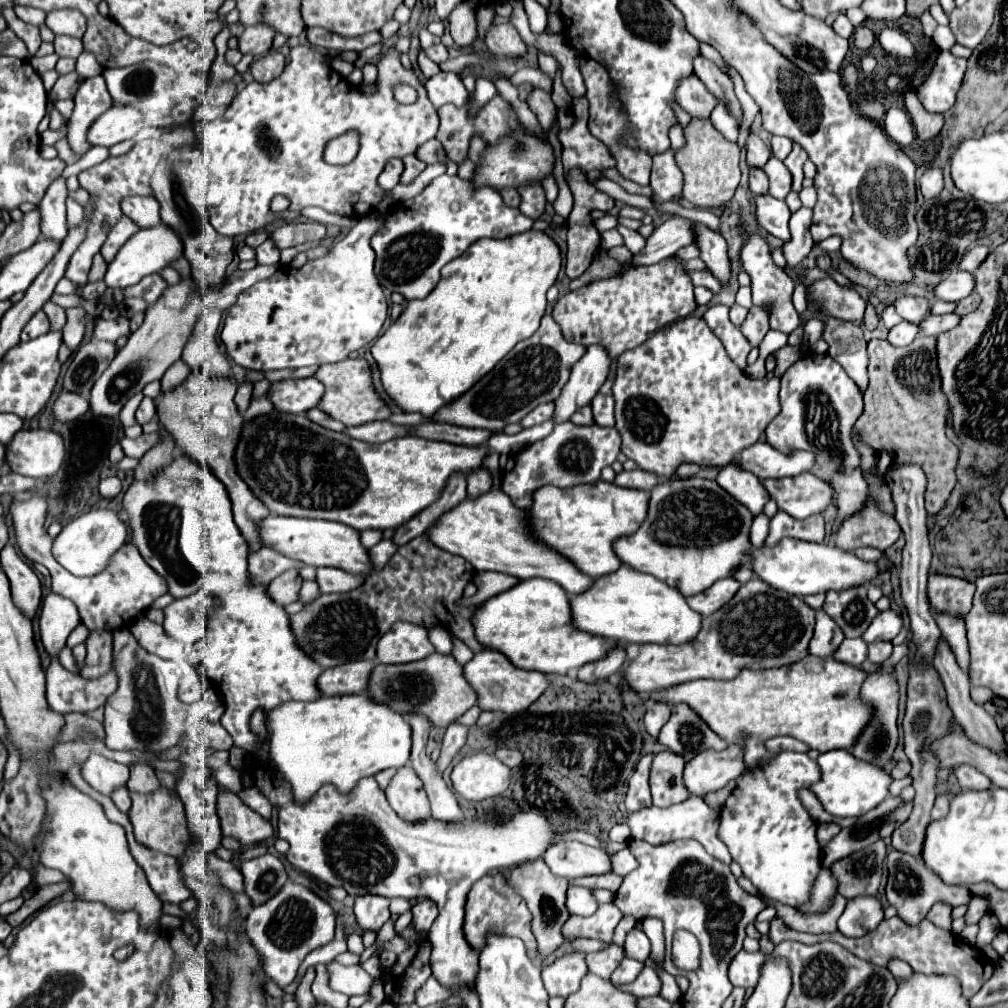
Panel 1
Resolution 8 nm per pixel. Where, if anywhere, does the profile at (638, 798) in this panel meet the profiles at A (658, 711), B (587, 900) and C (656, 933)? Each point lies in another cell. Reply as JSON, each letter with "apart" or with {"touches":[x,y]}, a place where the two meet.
{"A":"apart","B":"apart","C":"apart"}

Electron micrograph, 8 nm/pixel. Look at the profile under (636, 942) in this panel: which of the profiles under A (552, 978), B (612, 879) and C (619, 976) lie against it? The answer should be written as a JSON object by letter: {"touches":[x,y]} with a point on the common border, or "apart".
{"A":"apart","B":"apart","C":{"touches":[634,959]}}

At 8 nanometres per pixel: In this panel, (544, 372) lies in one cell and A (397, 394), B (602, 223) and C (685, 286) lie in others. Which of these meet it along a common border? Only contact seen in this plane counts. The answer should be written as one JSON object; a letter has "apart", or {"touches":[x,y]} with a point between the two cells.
{"A":{"touches":[489,371]},"B":"apart","C":{"touches":[559,326]}}

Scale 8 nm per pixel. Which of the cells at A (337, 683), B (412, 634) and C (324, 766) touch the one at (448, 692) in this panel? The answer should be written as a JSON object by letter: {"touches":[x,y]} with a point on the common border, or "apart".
{"A":{"touches":[370,679]},"B":{"touches":[404,663]},"C":{"touches":[387,705]}}

